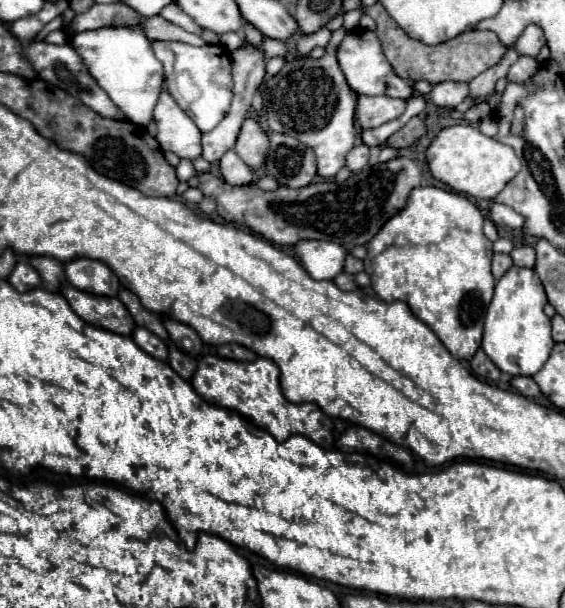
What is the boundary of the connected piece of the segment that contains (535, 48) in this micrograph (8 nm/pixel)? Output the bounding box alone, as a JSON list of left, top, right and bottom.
[516,26,546,58]

